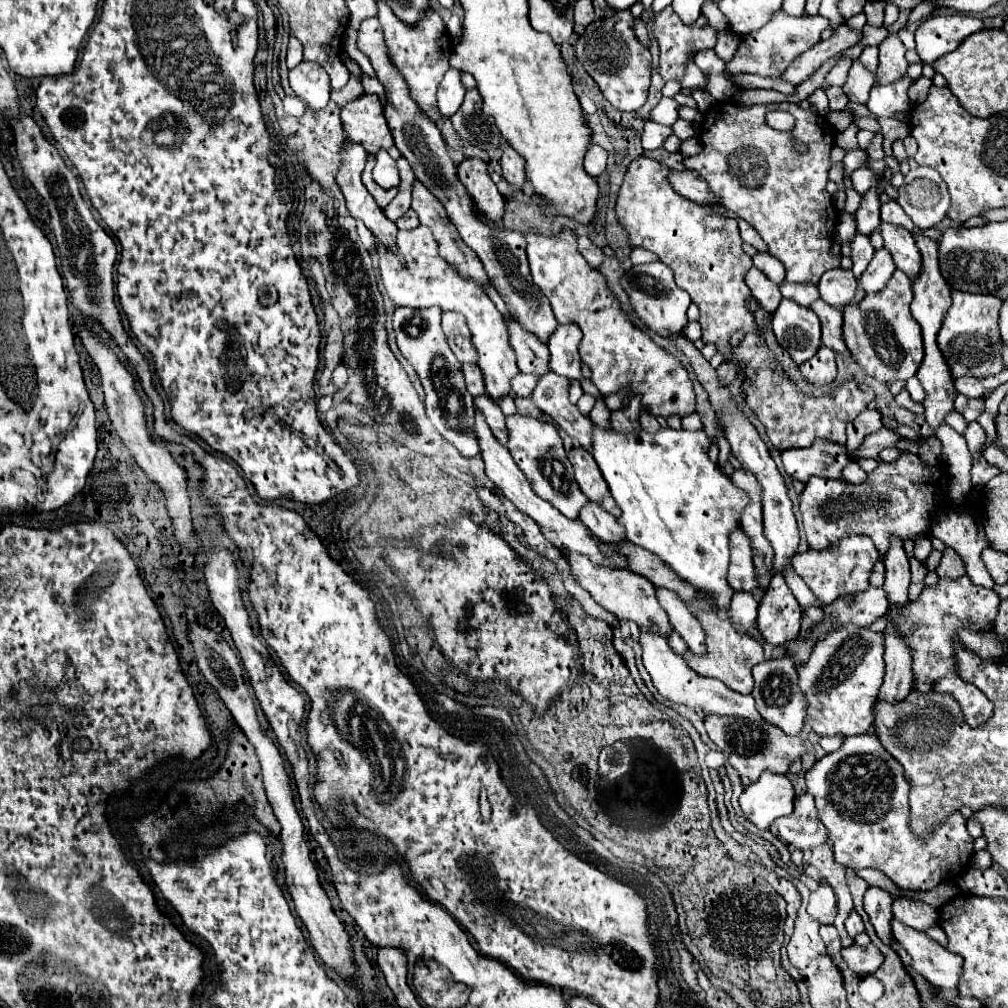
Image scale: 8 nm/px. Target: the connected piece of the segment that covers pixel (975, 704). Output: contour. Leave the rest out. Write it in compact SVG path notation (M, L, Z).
M964 575L960 579L940 579L936 587L924 589L918 601L908 603L900 611L892 611L892 617L898 621L900 633L906 633L908 645L912 647L912 671L916 689L926 693L934 687L942 693L952 693L958 699L970 727L980 727L984 721L988 721L994 705L980 693L980 689L962 681L954 673L954 641L958 639L956 629L964 625L976 633L988 631L998 613L998 603L1000 597L994 593L994 589L978 587L970 581L968 575Z

